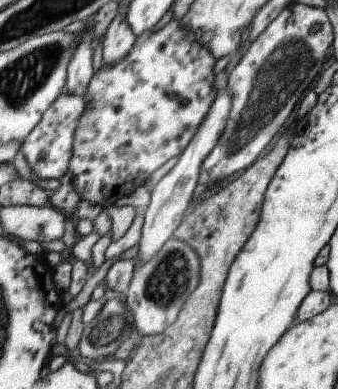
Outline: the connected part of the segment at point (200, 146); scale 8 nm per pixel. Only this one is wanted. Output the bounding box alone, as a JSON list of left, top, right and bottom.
[136,90,231,262]

